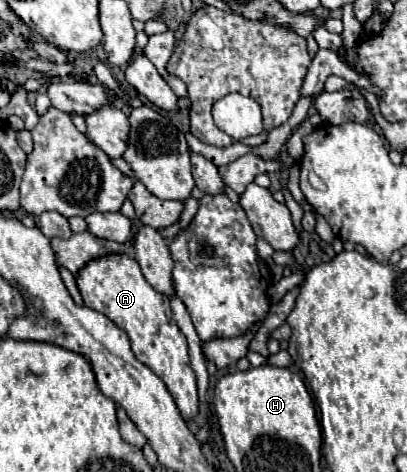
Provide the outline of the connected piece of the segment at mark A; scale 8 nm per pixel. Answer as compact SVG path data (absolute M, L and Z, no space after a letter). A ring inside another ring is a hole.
M107 255L95 259L77 273L77 287L87 307L107 315L129 335L135 357L149 365L149 369L153 369L153 373L167 385L183 419L195 419L199 413L199 397L197 377L187 355L187 339L173 319L169 299L145 281L137 261L129 255Z

